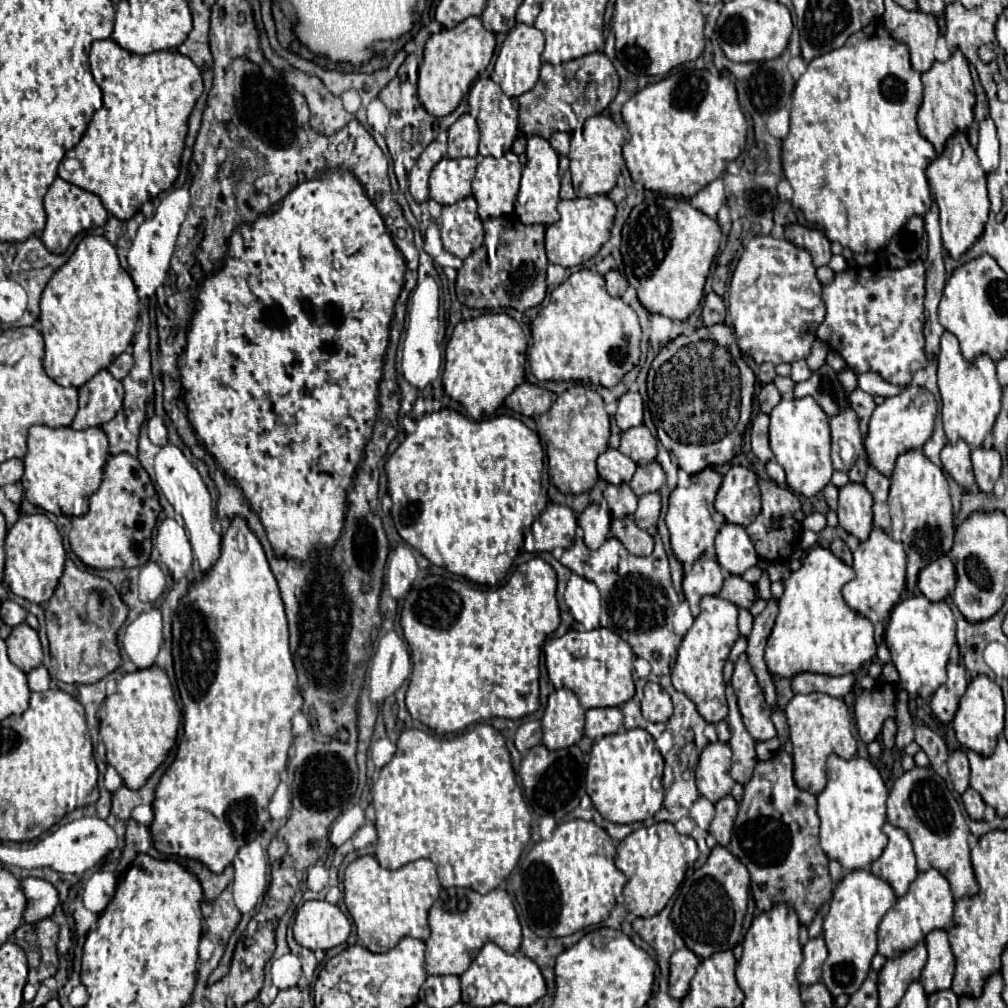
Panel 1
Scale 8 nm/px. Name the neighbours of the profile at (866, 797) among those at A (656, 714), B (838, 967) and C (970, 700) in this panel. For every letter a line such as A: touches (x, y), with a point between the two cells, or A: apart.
A: apart
B: touches (857, 868)
C: apart

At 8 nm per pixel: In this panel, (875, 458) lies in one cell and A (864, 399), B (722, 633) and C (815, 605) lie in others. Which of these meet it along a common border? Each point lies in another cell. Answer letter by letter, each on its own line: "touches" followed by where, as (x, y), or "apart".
A: touches (868, 421)
B: apart
C: apart

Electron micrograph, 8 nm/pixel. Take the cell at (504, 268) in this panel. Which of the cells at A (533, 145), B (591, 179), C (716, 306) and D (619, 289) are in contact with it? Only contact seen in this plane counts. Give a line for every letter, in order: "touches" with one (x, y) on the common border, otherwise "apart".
A: touches (528, 224)
B: apart
C: apart
D: apart

